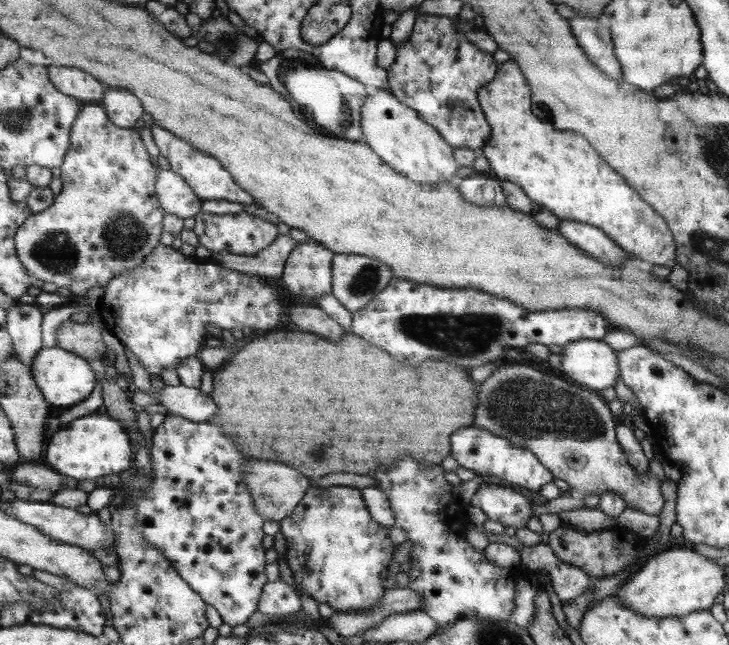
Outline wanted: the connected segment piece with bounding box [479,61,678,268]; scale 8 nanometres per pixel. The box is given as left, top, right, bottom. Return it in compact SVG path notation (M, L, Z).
M514 61L503 62L496 77L479 91L479 102L482 104L483 113L491 123L491 140L483 146L482 152L488 159L489 170L493 172L494 178L513 182L522 187L533 203L547 208L560 221L576 221L600 228L622 250L634 254L640 260L652 262L656 266L668 266L668 268L676 266L678 247L663 215L660 215L651 203L639 194L639 191L628 182L624 182L624 177L616 174L616 170L611 165L608 166L600 158L584 135L576 131L554 130L548 122L534 113L531 101L531 86L520 70L519 63Z

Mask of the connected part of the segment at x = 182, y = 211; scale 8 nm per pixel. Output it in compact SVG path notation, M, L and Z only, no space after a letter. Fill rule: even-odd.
M161 170L156 190L168 214L185 219L196 217L202 212L204 200L191 189L191 185L177 171Z

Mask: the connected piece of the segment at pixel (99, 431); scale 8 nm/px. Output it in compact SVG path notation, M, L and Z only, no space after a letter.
M90 413L72 420L50 438L45 462L77 481L119 475L132 464L132 444L119 419L108 414Z

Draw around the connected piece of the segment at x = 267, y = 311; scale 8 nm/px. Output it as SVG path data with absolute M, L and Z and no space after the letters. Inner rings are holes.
M163 245L147 257L144 264L116 274L108 284L98 314L107 328L120 340L126 350L130 350L149 375L160 378L162 370L174 370L188 357L196 357L202 350L202 344L208 334L208 326L221 328L227 335L231 330L254 328L254 330L272 330L280 322L282 294L266 277L248 274L224 267L210 260L199 259L196 255L184 255L178 249Z

